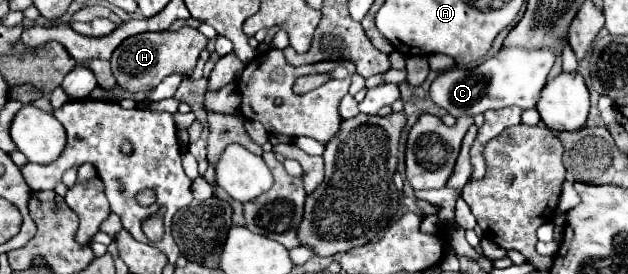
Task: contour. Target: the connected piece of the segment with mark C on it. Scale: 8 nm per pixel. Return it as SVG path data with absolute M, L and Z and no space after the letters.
M501 48L493 58L475 68L453 68L439 74L431 84L431 100L455 118L475 116L505 106L519 106L523 110L535 108L553 62L555 56L549 50Z

